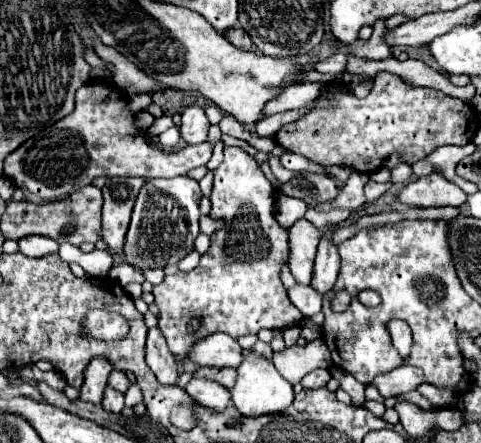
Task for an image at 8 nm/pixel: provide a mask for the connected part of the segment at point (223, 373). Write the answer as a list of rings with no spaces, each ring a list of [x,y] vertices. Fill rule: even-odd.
[[[199,368],[195,372],[195,378],[209,378],[215,380],[219,384],[223,384],[225,388],[233,388],[235,380],[237,380],[237,370],[235,368]]]

